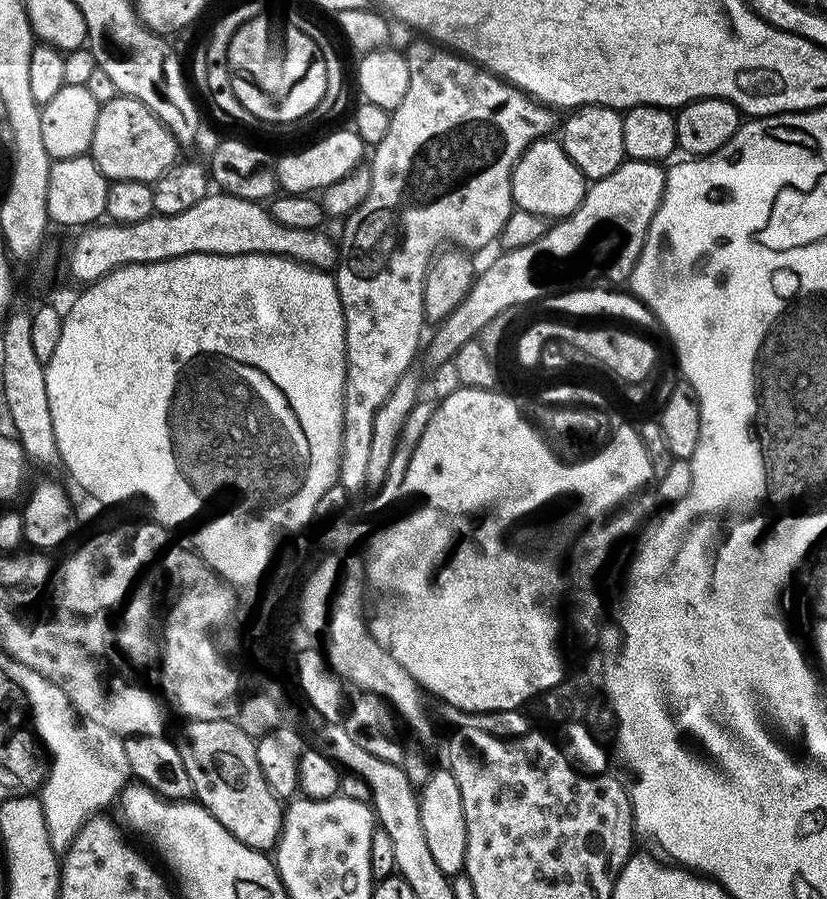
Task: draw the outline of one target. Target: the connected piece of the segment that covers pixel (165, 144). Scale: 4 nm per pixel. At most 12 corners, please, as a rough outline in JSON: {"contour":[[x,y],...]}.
{"contour":[[142,102],[101,104],[90,155],[109,181],[151,182],[178,145]]}

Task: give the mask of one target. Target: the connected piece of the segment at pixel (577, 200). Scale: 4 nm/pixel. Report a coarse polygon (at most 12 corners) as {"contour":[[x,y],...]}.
{"contour":[[556,138],[512,171],[516,208],[555,222],[582,202],[584,176]]}

